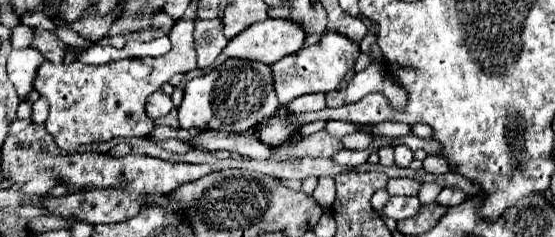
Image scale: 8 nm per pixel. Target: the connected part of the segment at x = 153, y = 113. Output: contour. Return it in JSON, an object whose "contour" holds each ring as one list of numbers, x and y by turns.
{"contour":[[156,91,156,93,154,93,152,97,148,97,148,101,146,101,146,113,148,113,150,119,158,119,158,117,170,113,172,107,174,107,174,105,172,105,172,99,170,99,164,91]]}

